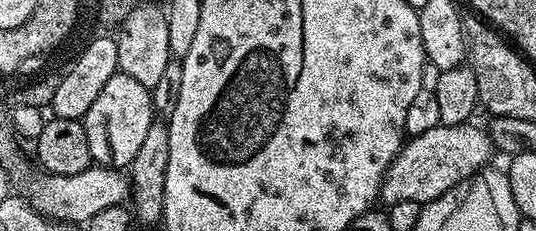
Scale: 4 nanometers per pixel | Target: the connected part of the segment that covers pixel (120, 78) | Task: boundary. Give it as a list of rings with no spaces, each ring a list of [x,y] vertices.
[[[120,70],[105,83],[103,90],[99,90],[99,98],[95,98],[83,121],[94,165],[128,169],[147,130],[155,122],[153,95],[151,89],[143,86],[143,82],[135,82],[135,78]]]

